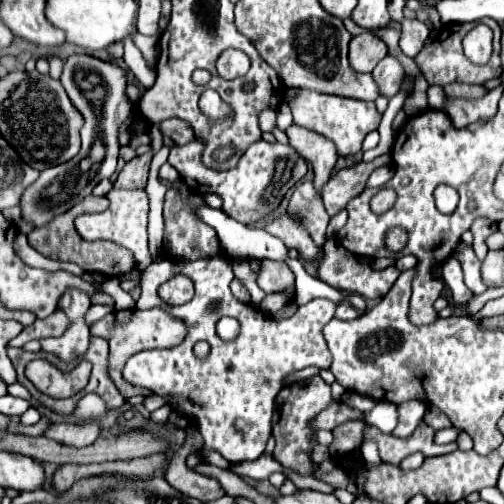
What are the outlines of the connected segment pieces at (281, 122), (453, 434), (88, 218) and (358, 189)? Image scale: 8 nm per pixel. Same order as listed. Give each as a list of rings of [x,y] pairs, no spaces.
[[[282,103],[278,109],[276,109],[276,115],[278,115],[278,127],[282,131],[292,124],[293,118],[289,106],[285,103]]]
[[[458,427],[436,431],[436,443],[452,443],[452,441],[458,439],[460,433],[462,433],[462,429],[458,429]]]
[[[112,189],[106,199],[110,201],[108,209],[102,213],[86,213],[80,215],[74,223],[76,223],[76,231],[80,237],[84,237],[86,241],[98,241],[98,239],[106,239],[106,241],[114,241],[126,249],[132,251],[134,261],[136,261],[136,269],[144,269],[152,263],[150,251],[148,251],[148,195],[144,191],[128,191],[128,189]]]
[[[378,157],[370,163],[356,163],[356,165],[348,165],[336,173],[332,173],[332,177],[328,179],[328,183],[322,187],[322,201],[326,207],[326,213],[332,217],[336,213],[340,213],[346,203],[350,199],[354,199],[356,195],[362,193],[362,189],[366,187],[366,181],[370,177],[370,173],[380,167],[382,163],[386,163],[388,157]]]

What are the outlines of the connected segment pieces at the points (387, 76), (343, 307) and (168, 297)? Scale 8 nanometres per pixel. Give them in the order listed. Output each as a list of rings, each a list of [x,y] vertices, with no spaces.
[[[392,55],[384,57],[376,65],[376,69],[372,71],[372,77],[374,77],[376,85],[378,85],[378,93],[382,97],[388,97],[388,99],[398,93],[398,85],[400,85],[402,75],[404,75],[404,69],[400,67],[400,63],[394,61]]]
[[[342,301],[342,303],[338,303],[334,317],[336,317],[336,319],[356,319],[356,317],[358,317],[358,311],[356,311],[350,303]]]
[[[174,275],[158,287],[158,297],[170,307],[184,305],[194,297],[194,283],[186,275]]]

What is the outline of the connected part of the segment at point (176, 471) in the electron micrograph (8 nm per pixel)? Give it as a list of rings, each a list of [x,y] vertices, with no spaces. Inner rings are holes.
[[[190,425],[194,429],[192,435],[186,435],[186,439],[182,447],[172,457],[172,465],[166,469],[164,479],[178,489],[184,495],[196,497],[198,501],[214,501],[220,499],[224,495],[224,491],[220,489],[220,485],[216,485],[214,479],[208,479],[200,473],[194,473],[192,469],[186,467],[186,458],[194,451],[200,451],[202,447],[202,435],[198,431],[196,425]]]

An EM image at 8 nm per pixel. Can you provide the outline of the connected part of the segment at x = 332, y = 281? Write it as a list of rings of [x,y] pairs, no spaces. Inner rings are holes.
[[[328,239],[322,247],[322,255],[318,259],[318,273],[316,277],[324,283],[328,283],[334,289],[342,289],[346,293],[358,293],[366,299],[382,299],[388,289],[394,285],[394,281],[400,277],[400,271],[392,265],[382,271],[374,271],[368,263],[358,263],[352,253],[348,253],[344,247],[338,245],[336,239]]]

